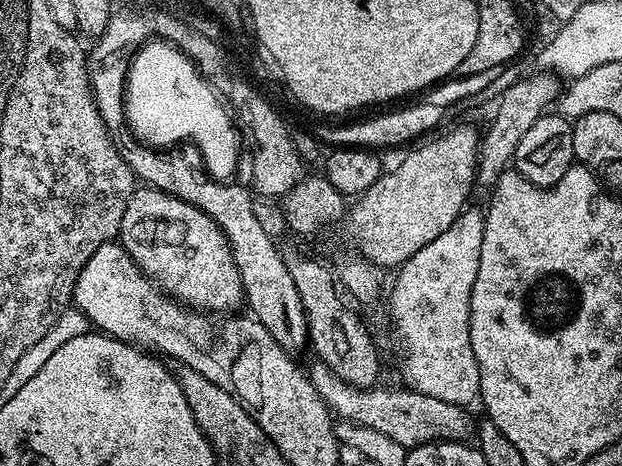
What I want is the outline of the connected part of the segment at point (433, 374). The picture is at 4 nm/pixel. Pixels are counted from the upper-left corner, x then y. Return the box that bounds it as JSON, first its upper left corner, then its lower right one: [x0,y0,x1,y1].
[391,206,485,406]

